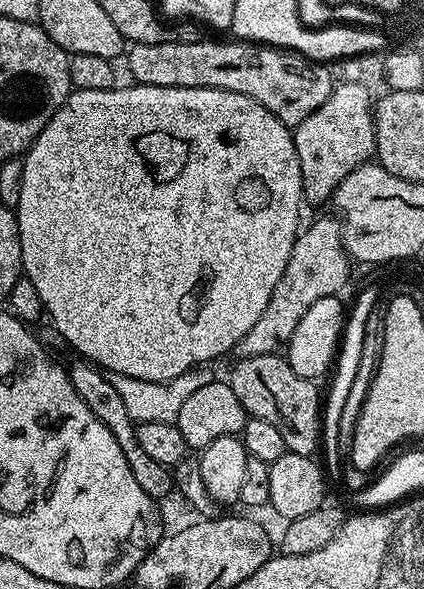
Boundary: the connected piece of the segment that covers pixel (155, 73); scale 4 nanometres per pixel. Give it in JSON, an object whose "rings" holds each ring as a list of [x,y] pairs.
{"rings":[[[194,41],[191,45],[167,43],[157,47],[134,47],[125,54],[124,62],[139,85],[188,87],[189,89],[223,89],[256,99],[287,127],[307,119],[333,92],[336,83],[325,64],[303,57],[289,49],[230,41]]]}

